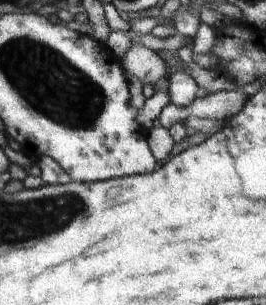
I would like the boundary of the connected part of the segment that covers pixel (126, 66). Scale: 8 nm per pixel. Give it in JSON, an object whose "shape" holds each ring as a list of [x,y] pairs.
{"shape":[[[131,44],[120,63],[126,76],[136,76],[143,85],[154,85],[171,76],[161,56],[141,44]]]}

